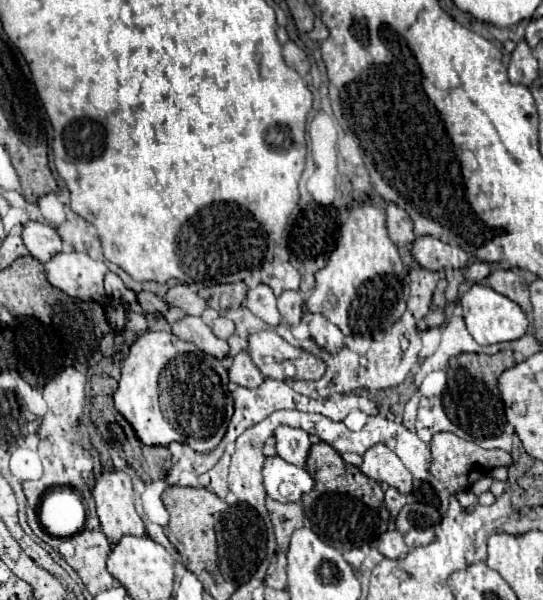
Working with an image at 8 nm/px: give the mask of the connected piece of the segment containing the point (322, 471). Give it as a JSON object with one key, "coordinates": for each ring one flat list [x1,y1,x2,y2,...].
{"coordinates":[[326,442,314,444,306,458,306,470,314,478,314,488,304,494,302,504,312,530,320,536,320,540,334,546,336,550,350,550,364,544,374,544,378,534,386,532,388,512,384,502,374,496,370,478,358,468,346,464,332,446]]}

